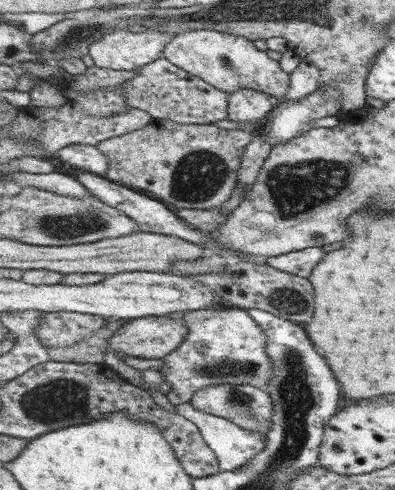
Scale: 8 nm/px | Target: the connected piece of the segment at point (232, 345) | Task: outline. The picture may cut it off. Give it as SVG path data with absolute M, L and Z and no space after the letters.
M217 308L213 310L197 310L184 316L189 334L177 350L163 360L164 366L158 370L164 374L165 381L170 384L171 391L167 397L175 406L189 402L193 395L208 386L216 384L249 384L267 390L270 380L274 377L274 368L268 353L268 336L263 328L257 326L251 314L240 308Z

